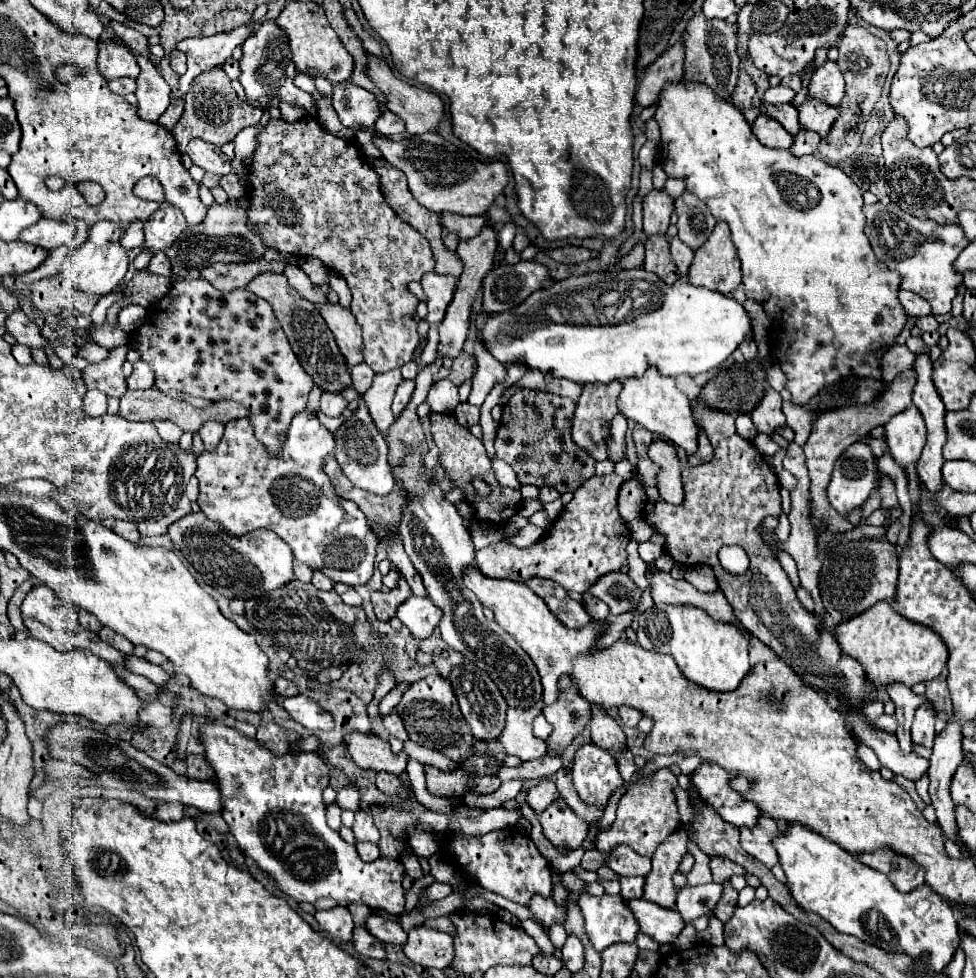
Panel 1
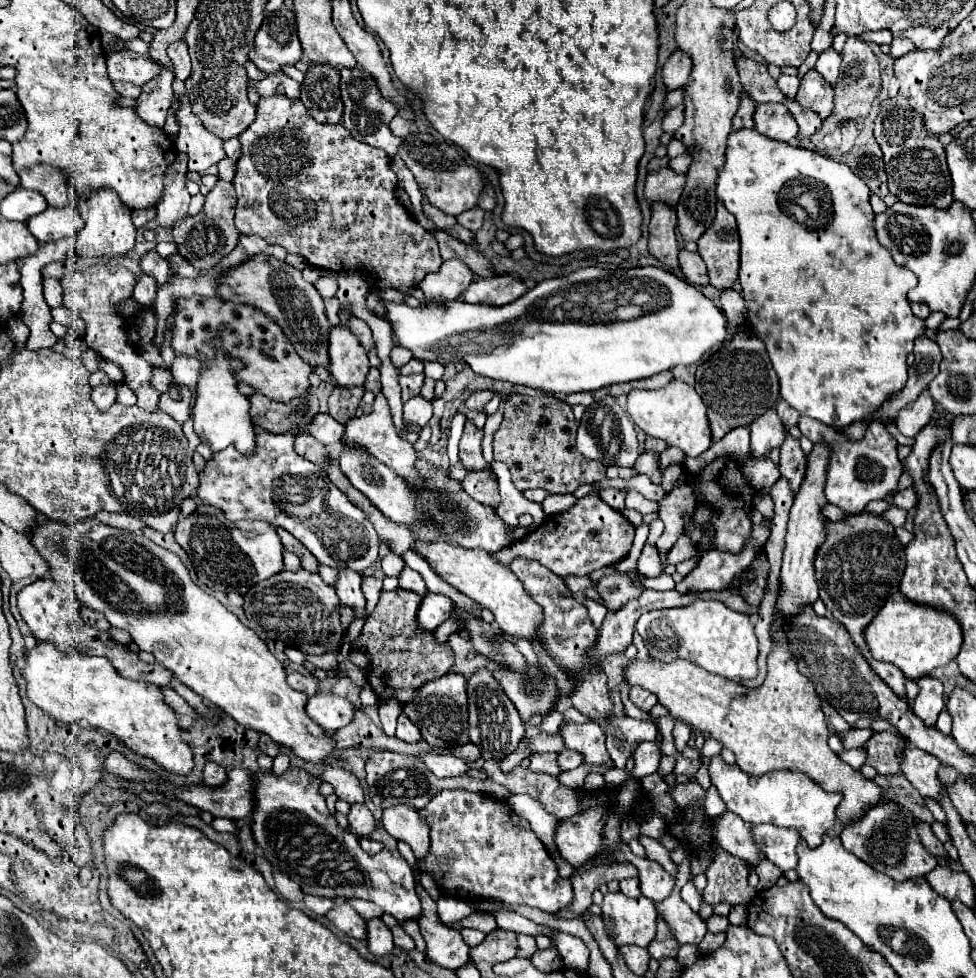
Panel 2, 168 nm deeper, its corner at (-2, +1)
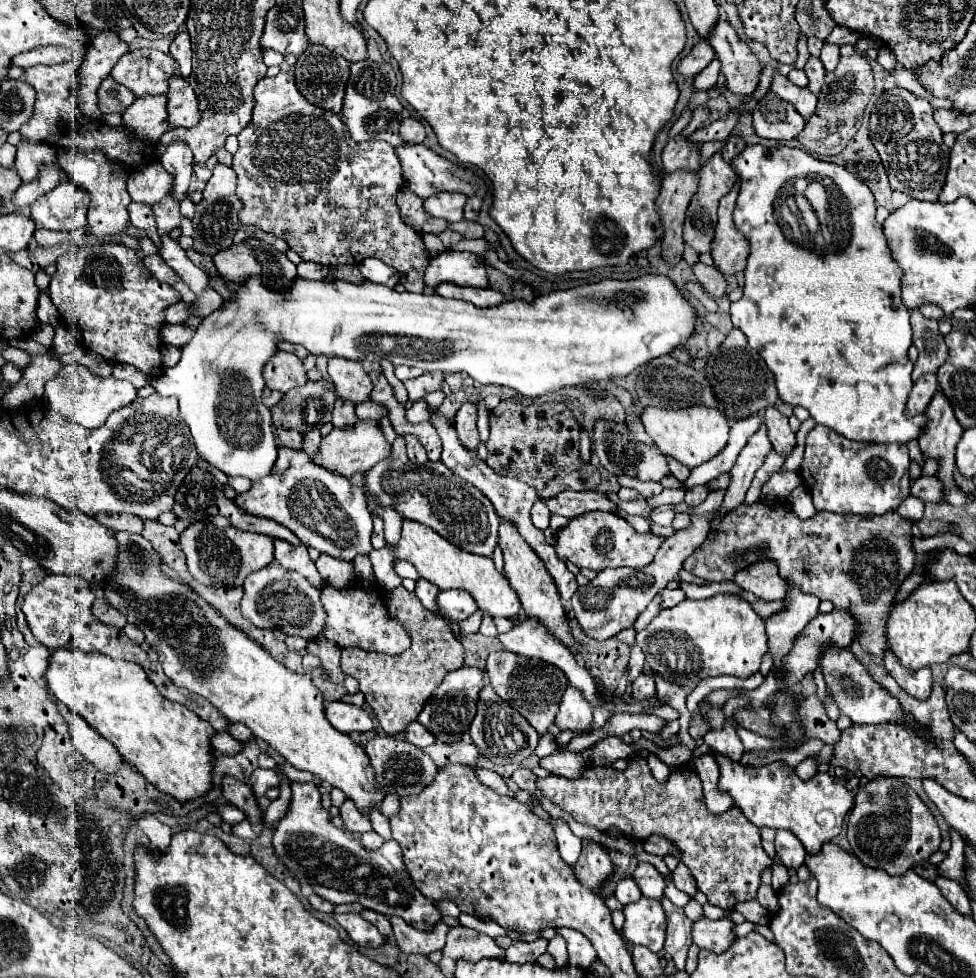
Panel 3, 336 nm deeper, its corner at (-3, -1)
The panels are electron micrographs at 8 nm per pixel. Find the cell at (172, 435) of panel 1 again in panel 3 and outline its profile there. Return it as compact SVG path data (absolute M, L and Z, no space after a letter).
M95 244L95 246L79 246L77 250L71 250L57 258L57 272L53 274L53 280L49 284L51 300L59 311L59 315L68 326L75 326L81 330L85 338L85 346L97 354L101 354L105 360L115 364L131 364L137 370L145 372L147 376L159 376L163 372L161 366L161 340L159 330L165 324L163 310L173 306L181 300L179 292L153 278L153 274L145 268L141 256L123 246L123 244Z

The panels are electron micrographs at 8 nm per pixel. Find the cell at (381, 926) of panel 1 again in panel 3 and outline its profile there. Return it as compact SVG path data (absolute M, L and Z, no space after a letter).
M391 916L389 920L391 920L391 926L393 926L395 942L403 952L429 956L431 952L443 950L447 930L449 930L449 926L445 922L439 922L439 926L435 926L435 930L431 930L431 934L427 934L427 932L421 932L421 930L407 926L401 918Z

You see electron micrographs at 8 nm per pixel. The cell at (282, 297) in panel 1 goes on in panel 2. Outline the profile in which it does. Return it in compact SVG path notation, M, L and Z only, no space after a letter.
M256 256L242 264L242 268L234 268L234 272L228 272L228 276L220 280L218 296L222 296L224 300L248 302L262 308L262 312L266 312L270 318L278 322L278 326L284 330L288 340L292 340L296 352L302 356L306 364L310 364L312 368L316 366L328 368L330 322L324 314L324 300L312 284L304 282L300 270L272 256Z

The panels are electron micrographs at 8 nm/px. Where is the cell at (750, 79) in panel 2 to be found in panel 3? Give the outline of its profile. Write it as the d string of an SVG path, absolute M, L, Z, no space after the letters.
M717 20L711 30L709 44L715 48L727 76L727 88L737 94L753 94L761 76L761 62L749 46L737 36L727 20Z

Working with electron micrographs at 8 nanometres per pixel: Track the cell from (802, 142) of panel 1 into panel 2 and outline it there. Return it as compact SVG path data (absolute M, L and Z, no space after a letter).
M786 98L786 108L790 110L790 114L794 116L794 120L798 122L798 140L804 140L804 138L810 138L812 134L816 134L818 132L818 128L822 126L822 120L820 120L820 116L814 116L814 112L810 112L810 110L806 110L806 108L800 108L798 104L796 104L796 100L792 100L792 98Z

